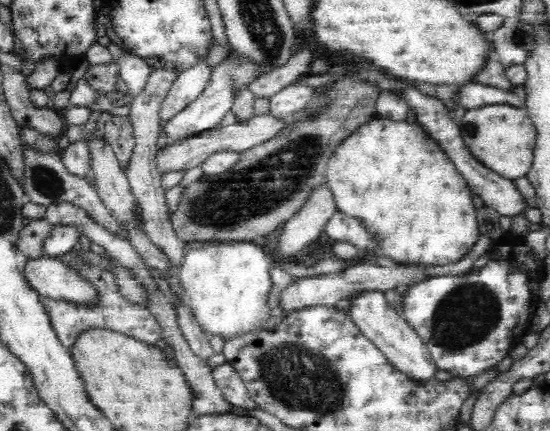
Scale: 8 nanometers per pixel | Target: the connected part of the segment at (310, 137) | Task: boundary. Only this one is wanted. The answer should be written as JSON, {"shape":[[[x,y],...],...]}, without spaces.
{"shape":[[[351,78],[334,82],[327,90],[330,106],[316,118],[286,126],[272,140],[239,153],[237,163],[226,172],[215,175],[204,173],[183,189],[178,207],[170,214],[171,225],[180,241],[184,244],[190,241],[262,241],[299,209],[312,187],[327,182],[325,172],[329,158],[350,134],[377,117],[376,99],[380,94],[375,86]]]}

